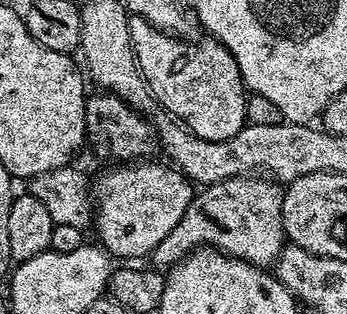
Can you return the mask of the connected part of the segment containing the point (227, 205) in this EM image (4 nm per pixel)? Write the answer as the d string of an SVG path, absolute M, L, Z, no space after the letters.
M239 175L226 181L209 183L201 193L193 194L186 217L152 250L150 263L156 269L171 269L189 249L201 245L214 247L234 259L244 259L256 267L268 269L275 264L280 250L286 246L282 225L281 184L256 175Z

